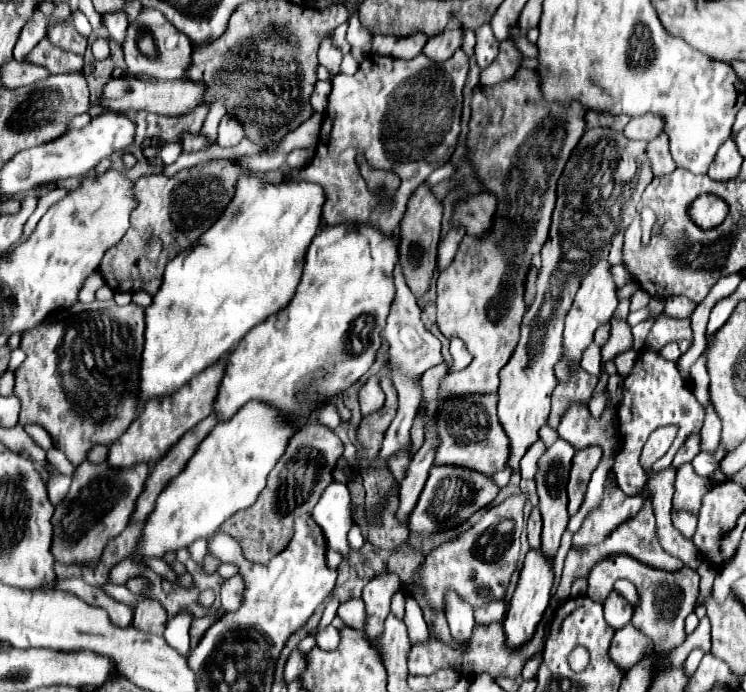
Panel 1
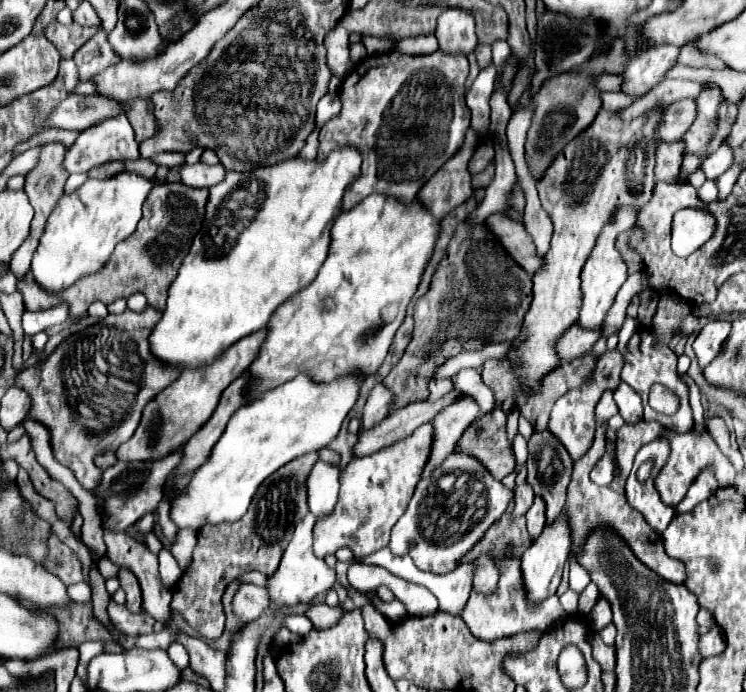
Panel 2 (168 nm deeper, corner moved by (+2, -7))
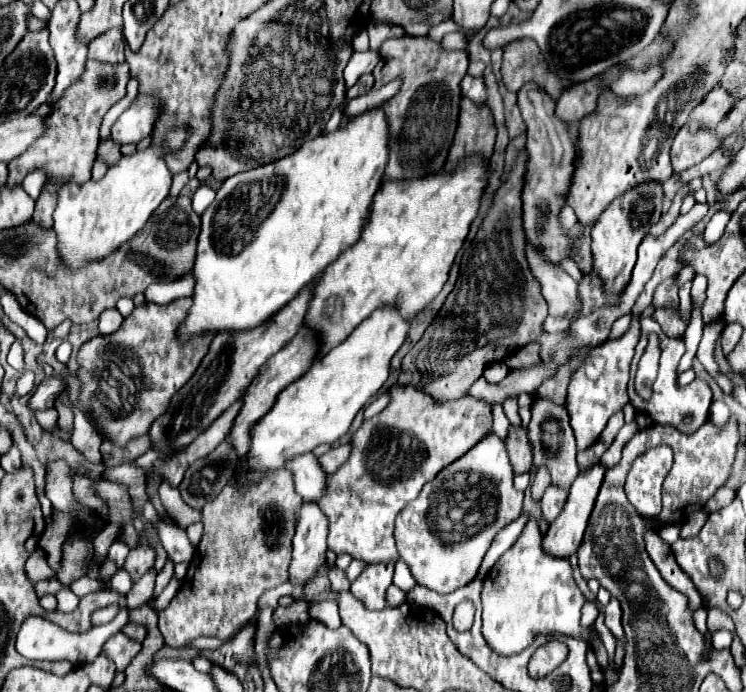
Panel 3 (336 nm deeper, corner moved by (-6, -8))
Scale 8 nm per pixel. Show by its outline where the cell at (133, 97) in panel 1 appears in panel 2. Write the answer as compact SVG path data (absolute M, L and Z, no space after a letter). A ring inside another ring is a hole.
M75 96L65 98L55 112L49 116L47 128L63 128L63 130L85 130L109 116L121 114L117 102L105 100L101 96Z

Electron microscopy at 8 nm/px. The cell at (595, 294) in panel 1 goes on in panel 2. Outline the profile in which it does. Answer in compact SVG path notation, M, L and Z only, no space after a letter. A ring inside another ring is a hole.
M633 204L627 206L617 206L613 218L609 224L605 224L605 228L599 232L595 248L591 250L583 272L581 272L581 290L583 290L583 308L581 308L581 316L579 316L579 326L587 328L587 330L595 330L599 328L599 324L603 322L603 318L607 316L609 308L613 306L613 300L619 292L619 288L623 286L623 282L627 280L627 264L623 260L623 256L617 252L615 248L615 240L621 232L629 230L635 226L637 218L639 218L639 208Z

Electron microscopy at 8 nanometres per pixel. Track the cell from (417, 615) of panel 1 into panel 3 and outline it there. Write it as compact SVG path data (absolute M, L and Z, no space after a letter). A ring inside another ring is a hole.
M395 561L381 563L381 565L367 565L367 569L361 573L361 577L357 577L357 581L353 583L353 595L359 601L363 601L363 605L367 609L381 611L381 609L389 607L385 593L393 579L393 563Z

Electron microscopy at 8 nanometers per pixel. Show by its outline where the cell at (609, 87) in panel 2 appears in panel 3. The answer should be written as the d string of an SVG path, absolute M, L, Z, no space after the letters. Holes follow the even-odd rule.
M653 65L649 71L643 73L633 73L633 71L623 71L617 81L611 85L611 91L615 91L621 97L635 97L651 89L653 83L657 83L663 77L661 65Z

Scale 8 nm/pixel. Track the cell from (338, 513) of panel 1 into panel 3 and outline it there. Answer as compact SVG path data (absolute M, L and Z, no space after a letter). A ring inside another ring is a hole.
M305 453L301 457L295 457L293 461L287 461L285 469L295 475L297 493L303 497L303 501L317 503L325 495L329 473L321 467L319 459L313 453Z

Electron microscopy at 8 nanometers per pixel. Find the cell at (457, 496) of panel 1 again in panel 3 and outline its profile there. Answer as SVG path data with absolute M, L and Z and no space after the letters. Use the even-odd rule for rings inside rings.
M489 431L489 437L483 437L475 449L469 449L465 457L459 457L453 465L441 469L433 481L425 483L419 497L397 515L395 541L399 555L419 585L437 593L451 593L465 587L477 575L493 537L519 517L521 503L523 493L513 487L505 445L495 431ZM451 507L459 509L459 521L441 523L447 521Z

